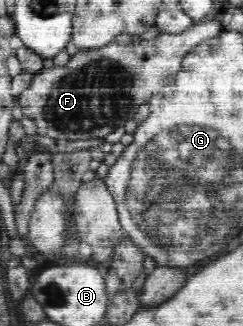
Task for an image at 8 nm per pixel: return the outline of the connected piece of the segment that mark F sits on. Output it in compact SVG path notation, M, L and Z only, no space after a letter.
M219 18L202 20L179 33L160 33L157 37L141 42L120 44L112 41L100 48L80 50L69 58L64 66L44 67L35 73L32 85L24 90L16 100L22 107L24 116L37 124L37 134L50 136L54 140L90 140L105 138L116 127L123 126L135 118L141 104L147 103L154 94L160 93L172 77L181 69L181 61L187 53L198 46L203 40L220 34L223 30Z

